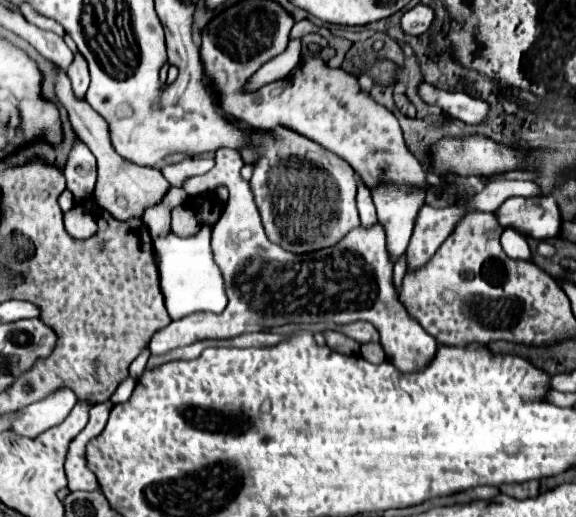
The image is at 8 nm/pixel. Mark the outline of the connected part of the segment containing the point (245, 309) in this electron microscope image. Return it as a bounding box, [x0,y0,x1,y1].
[148,150,436,370]

